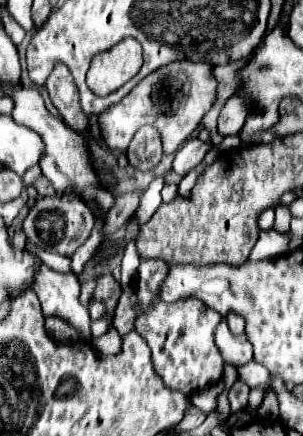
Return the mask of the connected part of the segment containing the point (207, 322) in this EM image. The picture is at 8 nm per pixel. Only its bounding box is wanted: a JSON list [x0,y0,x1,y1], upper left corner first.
[134,258,224,396]

